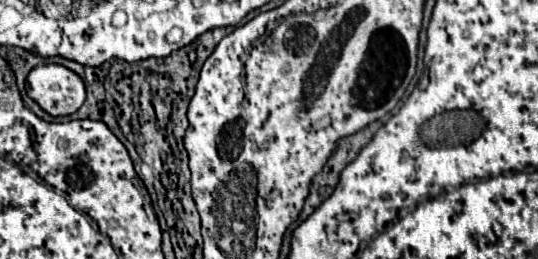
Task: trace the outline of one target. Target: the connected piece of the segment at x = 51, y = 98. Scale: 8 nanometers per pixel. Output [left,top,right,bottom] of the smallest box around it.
[28,66,86,116]

